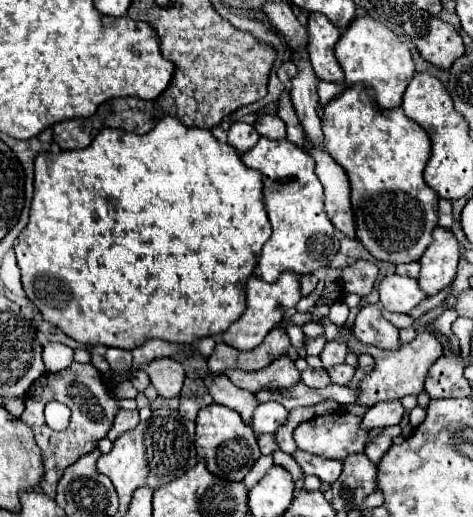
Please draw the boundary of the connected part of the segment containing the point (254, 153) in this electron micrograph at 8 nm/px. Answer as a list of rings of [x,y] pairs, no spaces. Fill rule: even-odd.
[[[264,136],[258,140],[254,148],[242,154],[242,162],[250,168],[256,168],[264,174],[264,200],[268,218],[272,222],[272,236],[264,244],[260,262],[258,262],[258,276],[266,282],[274,282],[282,272],[292,270],[298,274],[312,274],[320,268],[326,268],[336,252],[336,240],[314,240],[314,238],[332,238],[334,226],[326,218],[322,210],[322,184],[316,180],[314,174],[314,158],[290,144],[290,140],[266,140]]]

